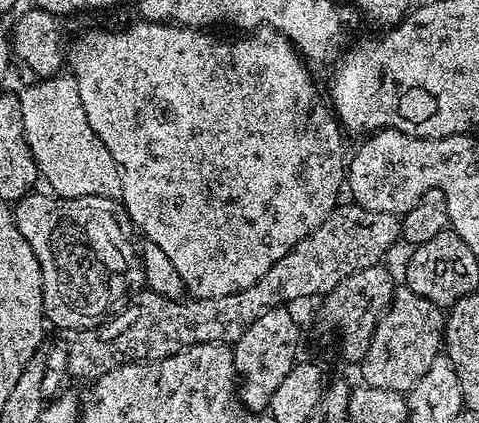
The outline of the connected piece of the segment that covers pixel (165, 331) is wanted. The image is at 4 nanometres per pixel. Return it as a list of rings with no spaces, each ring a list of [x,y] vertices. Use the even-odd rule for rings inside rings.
[[[356,204],[348,205],[337,205],[315,232],[299,240],[283,260],[275,260],[251,288],[243,288],[231,296],[190,297],[179,302],[167,300],[167,296],[159,296],[145,288],[139,294],[141,303],[129,310],[133,317],[130,322],[70,333],[67,338],[70,379],[96,380],[127,362],[145,359],[159,362],[195,344],[232,344],[259,320],[259,316],[263,316],[263,312],[276,306],[288,307],[293,304],[289,302],[297,302],[300,298],[316,299],[329,294],[331,288],[335,288],[339,280],[347,280],[351,272],[378,265],[384,259],[381,257],[401,238],[400,217],[387,212],[371,212]]]

